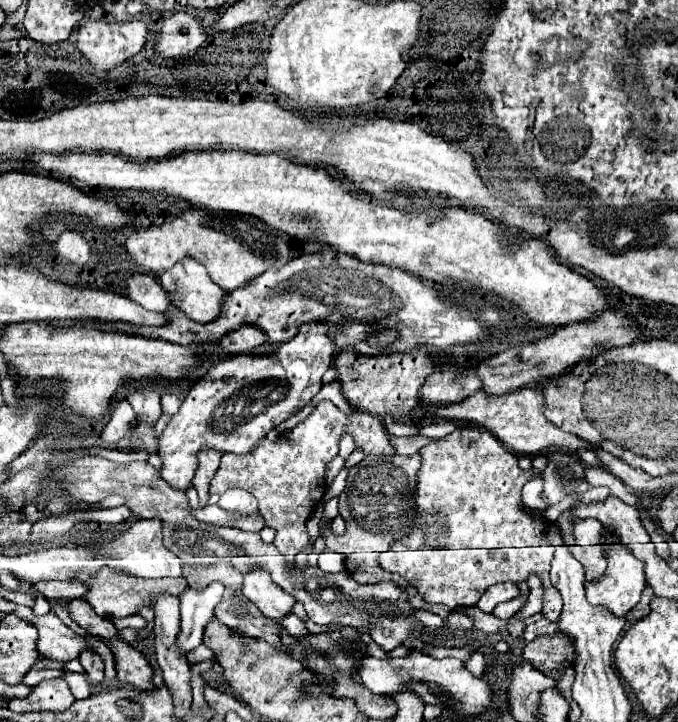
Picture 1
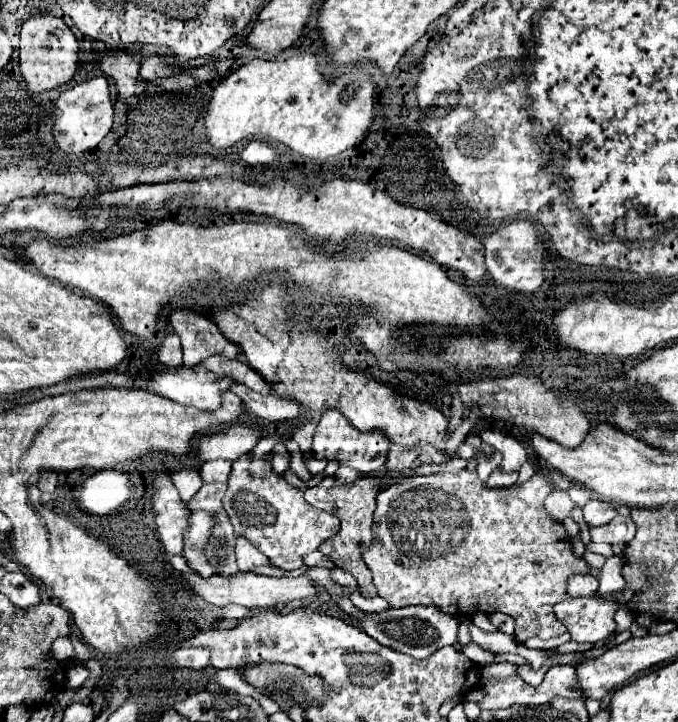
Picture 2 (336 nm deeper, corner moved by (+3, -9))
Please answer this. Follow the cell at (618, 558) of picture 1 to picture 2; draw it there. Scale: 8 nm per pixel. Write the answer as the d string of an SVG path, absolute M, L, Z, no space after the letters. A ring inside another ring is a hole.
M601 595L567 599L555 605L555 615L563 621L571 633L573 641L579 643L597 643L607 639L615 631L615 611L619 609L617 601L605 599Z

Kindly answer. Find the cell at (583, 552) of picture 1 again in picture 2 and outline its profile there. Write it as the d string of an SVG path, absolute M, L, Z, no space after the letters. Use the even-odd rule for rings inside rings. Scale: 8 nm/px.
M467 467L457 473L415 475L415 477L417 481L425 477L425 485L421 485L421 489L409 489L409 481L401 485L403 481L397 479L393 485L385 487L377 495L373 527L379 539L375 537L371 549L365 551L363 561L371 569L378 596L385 599L394 609L409 605L425 605L425 607L437 607L441 613L449 613L457 617L501 611L515 619L515 639L519 643L525 643L529 637L551 639L565 633L567 627L553 615L553 607L557 605L557 601L569 599L567 595L569 577L577 573L589 575L591 567L585 563L585 559L575 557L565 527L553 521L547 515L545 505L541 503L553 491L549 477L535 473L529 481L500 491L485 487L479 481L477 473L469 471Z

